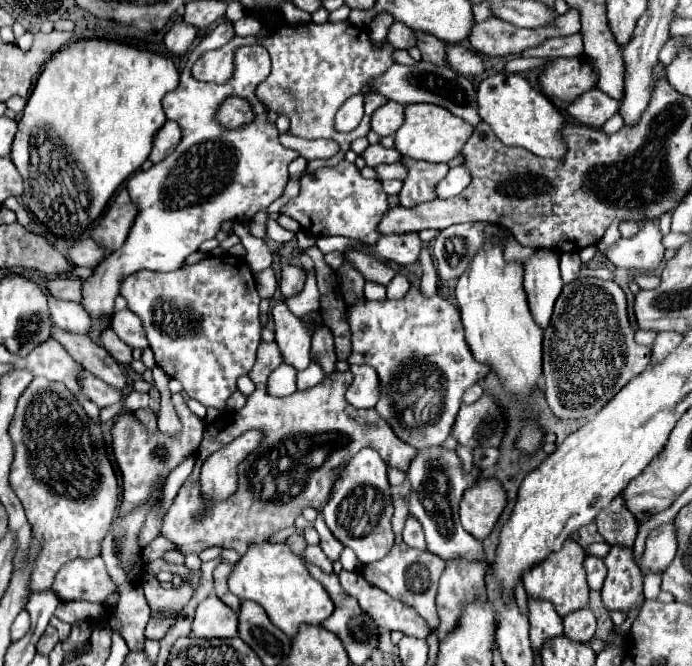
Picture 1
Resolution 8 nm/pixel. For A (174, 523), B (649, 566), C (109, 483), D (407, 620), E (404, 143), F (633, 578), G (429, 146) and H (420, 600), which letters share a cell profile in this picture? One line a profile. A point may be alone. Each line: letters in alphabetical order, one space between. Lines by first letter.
A
B
C
D
E G
F
H

